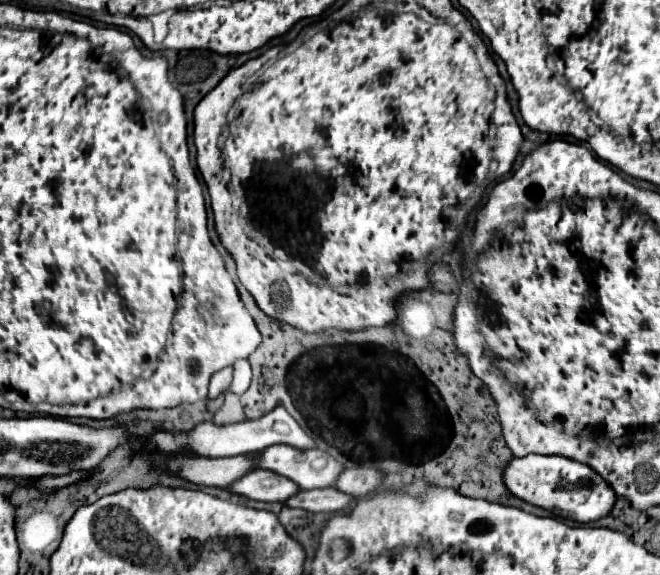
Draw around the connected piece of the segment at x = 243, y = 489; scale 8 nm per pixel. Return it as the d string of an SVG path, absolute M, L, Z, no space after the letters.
M253 470L251 474L231 484L229 490L253 500L281 502L281 504L285 504L289 496L295 496L297 492L301 492L301 488L293 480L287 480L285 476L279 476L271 470Z

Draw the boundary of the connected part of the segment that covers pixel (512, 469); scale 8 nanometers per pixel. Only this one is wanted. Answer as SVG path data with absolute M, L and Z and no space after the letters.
M529 454L525 458L513 458L507 464L503 478L511 494L515 494L517 498L561 514L567 520L577 520L583 524L609 516L617 502L615 490L605 482L599 472L593 472L591 466L569 460L565 456Z

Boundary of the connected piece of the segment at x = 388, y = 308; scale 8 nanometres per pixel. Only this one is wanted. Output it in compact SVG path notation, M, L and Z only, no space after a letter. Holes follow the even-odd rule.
M347 4L325 18L337 18L337 20L333 20L333 24L329 22L327 30L321 30L331 40L309 40L307 38L301 42L299 48L295 48L287 56L283 56L285 48L282 46L267 48L261 56L247 60L243 66L231 70L211 92L207 92L201 98L201 102L195 106L195 112L193 112L193 142L197 148L197 168L199 168L205 184L207 184L207 190L209 190L211 208L215 214L215 230L219 234L221 244L235 260L235 268L237 268L237 276L239 276L241 284L249 290L249 294L255 298L257 306L267 316L271 316L283 324L289 324L305 334L317 334L317 332L325 332L331 328L347 330L347 332L361 332L365 328L377 328L377 326L385 326L385 324L393 322L397 318L395 306L397 306L397 300L403 296L403 292L405 290L423 290L429 286L427 274L423 276L421 282L401 282L401 262L405 262L403 264L403 272L405 272L409 268L409 262L427 262L431 258L429 260L429 266L431 266L443 254L451 252L453 244L447 246L447 250L443 246L445 244L445 230L453 224L463 224L465 218L469 216L469 212L481 202L481 196L487 190L487 186L493 180L501 178L503 174L511 172L513 162L515 162L519 148L523 144L523 134L519 130L519 124L517 124L513 112L511 112L511 102L507 98L503 78L499 76L499 72L489 74L489 78L483 74L473 46L467 44L467 40L461 36L461 32L453 24L449 24L445 20L439 24L429 24L427 20L423 20L411 12L399 12L399 10L389 12L389 10L377 8L377 6L363 6L361 10L357 10L355 18L347 18ZM265 66L269 66L269 68L257 78L253 88L249 92L245 92L245 88L243 88L245 78ZM233 104L235 104L235 118L227 124ZM225 126L227 126L227 138L225 138L223 146L219 146L219 140L217 140L219 128L225 128ZM365 280L379 282L375 286L381 286L381 288L371 288L369 284L363 284Z

